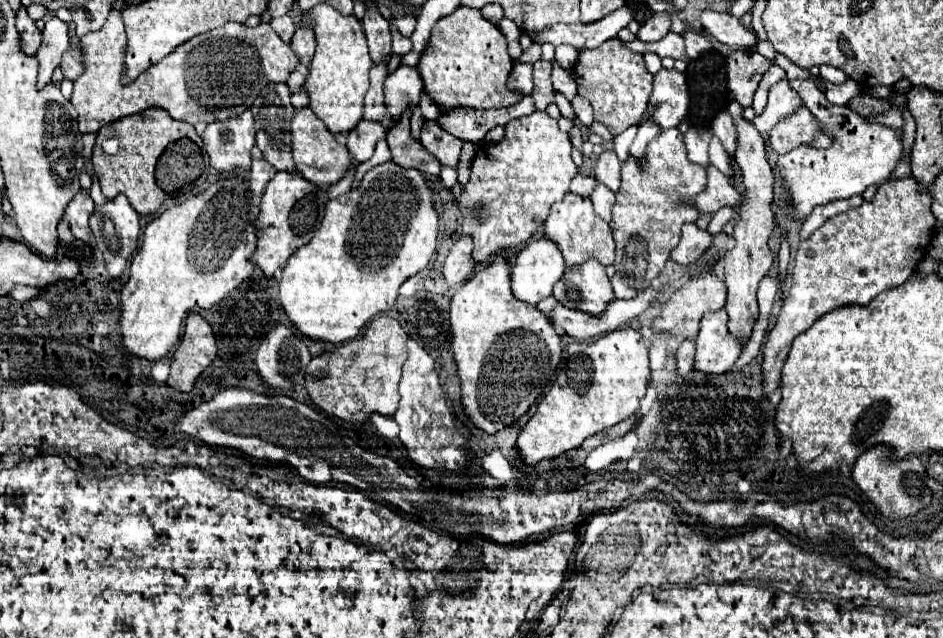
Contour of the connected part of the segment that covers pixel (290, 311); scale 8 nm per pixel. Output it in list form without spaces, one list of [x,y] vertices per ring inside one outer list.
[[[385,162],[369,170],[359,190],[347,192],[331,200],[325,208],[321,228],[307,246],[301,246],[279,278],[279,308],[285,310],[299,334],[315,340],[341,344],[363,332],[373,316],[389,312],[397,300],[399,286],[419,274],[431,260],[437,248],[439,218],[431,202],[431,188],[421,172],[399,168],[395,162]]]

